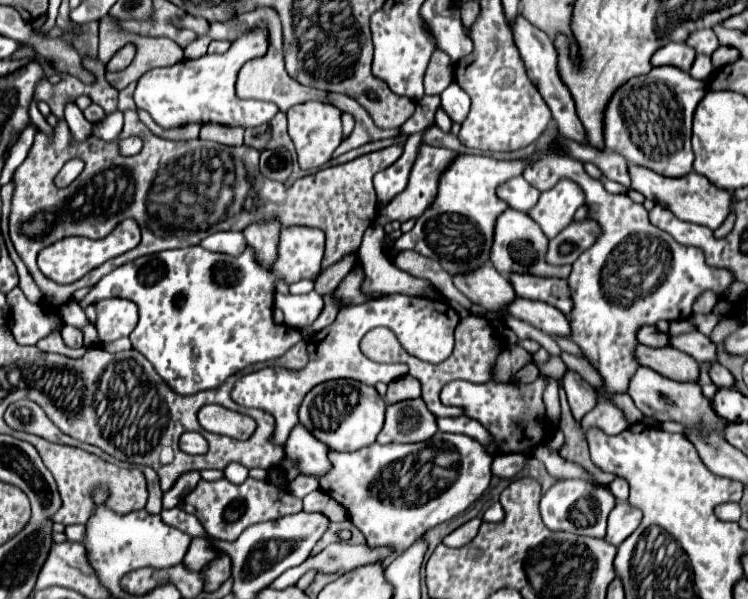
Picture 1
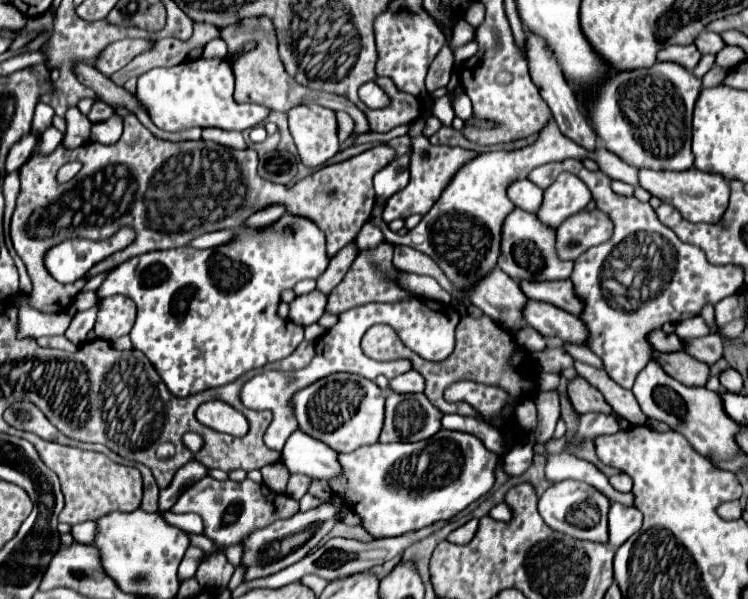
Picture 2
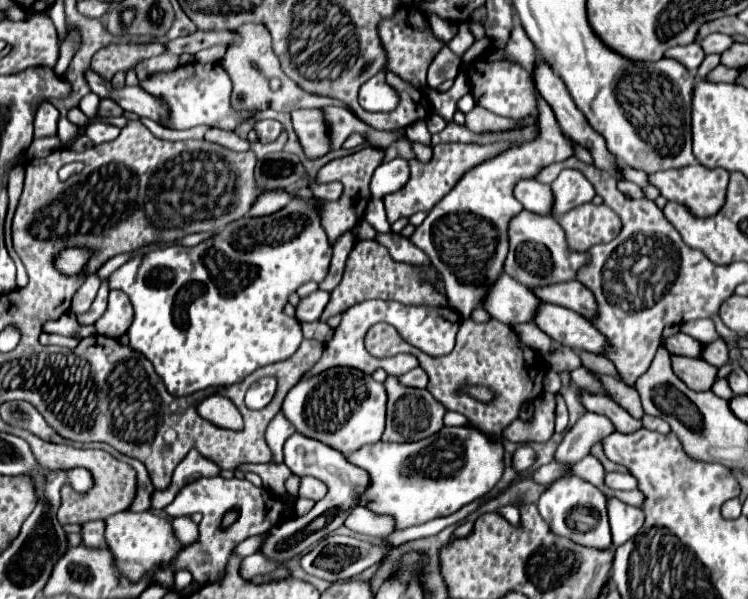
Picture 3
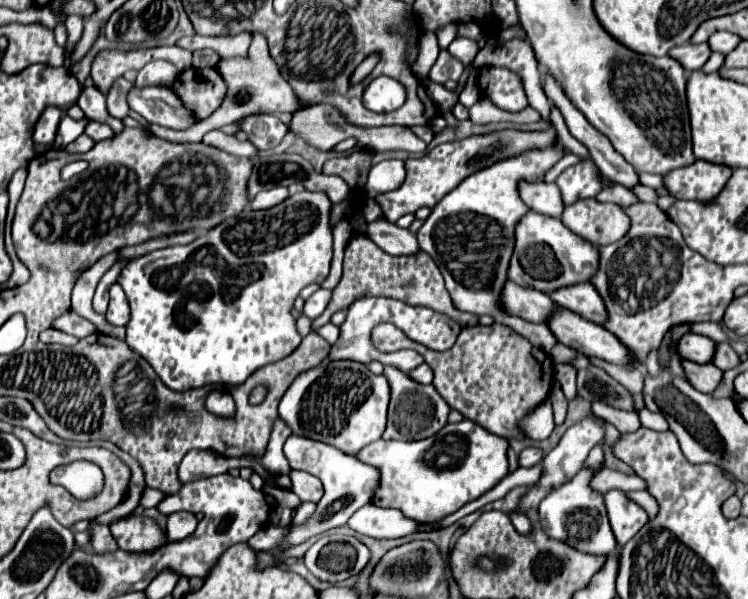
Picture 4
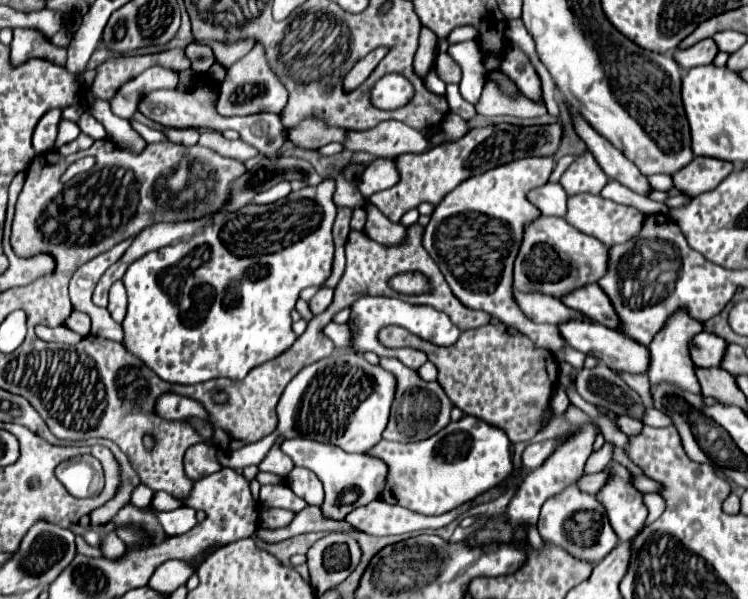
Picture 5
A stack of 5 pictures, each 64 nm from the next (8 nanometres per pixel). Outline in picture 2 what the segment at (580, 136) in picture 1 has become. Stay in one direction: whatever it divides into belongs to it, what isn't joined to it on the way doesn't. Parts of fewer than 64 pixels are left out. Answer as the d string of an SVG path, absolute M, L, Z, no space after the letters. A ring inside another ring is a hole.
M528 34L528 52L526 52L526 58L528 58L528 66L530 66L530 76L532 76L532 82L538 86L540 90L540 96L544 98L544 102L548 104L558 128L562 130L564 136L568 136L570 140L574 140L576 144L580 144L582 148L588 148L588 152L594 152L596 150L596 132L592 130L590 122L586 120L586 116L582 114L580 106L576 104L576 96L572 92L572 88L568 86L568 82L564 80L562 72L560 72L560 66L556 64L556 58L552 56L552 52L548 52L544 40L540 36L534 36L534 34Z

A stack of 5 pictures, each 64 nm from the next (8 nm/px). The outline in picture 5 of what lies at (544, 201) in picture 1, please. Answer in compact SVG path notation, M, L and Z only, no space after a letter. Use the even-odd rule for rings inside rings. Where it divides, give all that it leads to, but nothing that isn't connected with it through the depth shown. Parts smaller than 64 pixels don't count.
M586 150L580 156L574 158L570 168L564 172L560 178L560 184L564 186L568 196L580 194L580 192L590 192L590 194L600 194L600 190L606 186L608 176L596 162L596 158Z

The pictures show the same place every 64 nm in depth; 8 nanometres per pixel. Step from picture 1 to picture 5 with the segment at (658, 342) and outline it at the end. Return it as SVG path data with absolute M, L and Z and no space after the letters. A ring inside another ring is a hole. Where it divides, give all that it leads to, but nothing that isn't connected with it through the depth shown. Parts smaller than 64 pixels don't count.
M700 332L692 340L692 362L698 368L720 368L728 342L712 332Z

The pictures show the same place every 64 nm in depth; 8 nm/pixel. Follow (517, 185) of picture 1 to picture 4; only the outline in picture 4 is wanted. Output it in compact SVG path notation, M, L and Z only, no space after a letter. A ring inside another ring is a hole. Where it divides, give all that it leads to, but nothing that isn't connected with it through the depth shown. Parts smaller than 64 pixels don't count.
M520 184L520 198L534 210L544 216L562 216L564 202L556 184Z

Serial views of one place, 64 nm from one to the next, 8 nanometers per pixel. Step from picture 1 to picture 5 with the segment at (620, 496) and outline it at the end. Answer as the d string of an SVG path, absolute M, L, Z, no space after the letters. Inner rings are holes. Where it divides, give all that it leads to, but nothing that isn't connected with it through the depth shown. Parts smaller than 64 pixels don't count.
M598 472L598 474L586 474L586 476L582 476L582 478L576 482L576 486L578 486L582 492L596 494L596 492L602 488L602 484L606 482L606 478L608 478L608 474L606 474L606 472ZM634 476L632 482L634 482L636 488L642 490L642 492L660 492L660 482L656 482L656 480L648 478L648 476Z

